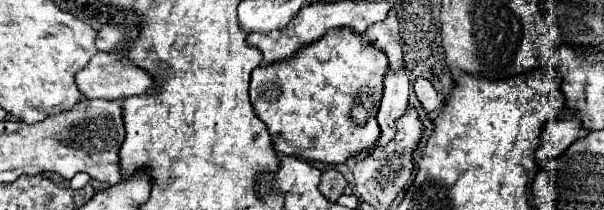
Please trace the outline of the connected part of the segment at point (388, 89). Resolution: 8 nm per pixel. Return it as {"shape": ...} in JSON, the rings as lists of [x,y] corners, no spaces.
{"shape":[[[388,68],[386,76],[384,76],[382,102],[380,102],[380,110],[378,110],[378,124],[380,124],[382,136],[376,146],[386,144],[394,138],[394,132],[396,132],[394,122],[408,108],[408,88],[410,88],[410,80],[406,74],[406,68],[400,68],[400,70]]]}

